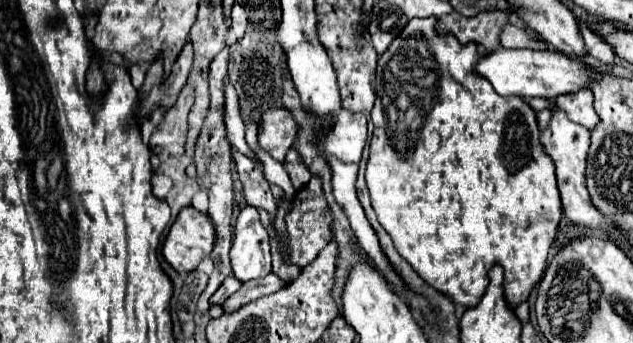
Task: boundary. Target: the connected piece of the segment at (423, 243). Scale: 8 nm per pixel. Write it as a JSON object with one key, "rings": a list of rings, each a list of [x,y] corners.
{"rings":[[[412,18],[404,26],[402,34],[398,34],[398,38],[394,38],[390,48],[378,58],[378,68],[376,68],[378,98],[372,108],[374,132],[370,140],[370,160],[366,168],[366,184],[370,190],[372,206],[376,210],[378,222],[390,234],[400,256],[406,258],[412,264],[412,268],[430,286],[448,294],[454,302],[464,304],[466,308],[476,306],[488,286],[488,270],[494,264],[500,264],[506,272],[506,300],[510,306],[516,306],[528,298],[530,290],[540,280],[546,264],[546,256],[556,238],[556,228],[562,216],[552,158],[548,158],[548,154],[542,148],[536,112],[532,110],[532,106],[526,104],[524,98],[500,98],[500,94],[496,94],[496,90],[492,90],[492,86],[484,82],[484,78],[478,78],[478,74],[472,74],[472,66],[476,66],[476,62],[480,62],[480,58],[484,58],[486,52],[480,52],[480,46],[476,46],[476,42],[468,42],[468,46],[460,46],[460,42],[452,38],[452,34],[436,34],[438,22],[440,22],[438,18]]]}

